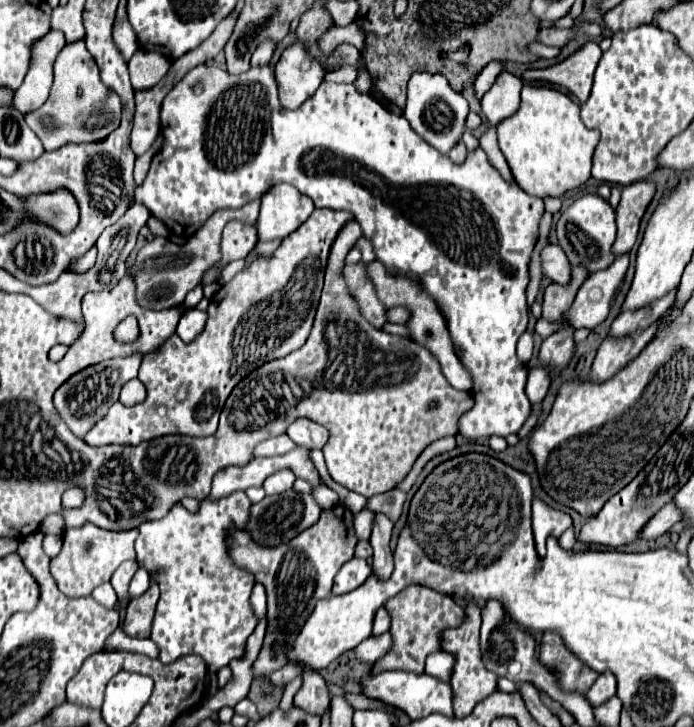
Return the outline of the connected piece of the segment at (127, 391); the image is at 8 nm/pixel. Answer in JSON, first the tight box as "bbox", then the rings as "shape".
{"bbox":[120,378,146,406],"shape":[[[138,378],[130,380],[120,392],[120,402],[124,406],[134,406],[138,404],[138,400],[144,400],[144,398],[146,398],[146,390],[142,388],[142,382]]]}

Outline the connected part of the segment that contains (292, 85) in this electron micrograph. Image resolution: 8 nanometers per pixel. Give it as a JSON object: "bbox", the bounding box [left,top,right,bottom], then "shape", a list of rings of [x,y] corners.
{"bbox":[276,42,328,110],"shape":[[[294,42],[288,46],[276,64],[276,80],[282,106],[288,110],[300,108],[304,100],[314,96],[326,72],[328,70],[324,64],[308,54],[304,42]]]}

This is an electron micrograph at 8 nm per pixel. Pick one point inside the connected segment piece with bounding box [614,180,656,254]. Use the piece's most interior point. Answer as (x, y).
(635, 199)

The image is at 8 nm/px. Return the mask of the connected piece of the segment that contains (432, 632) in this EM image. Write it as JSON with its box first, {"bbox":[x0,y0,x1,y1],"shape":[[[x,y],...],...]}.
{"bbox":[372,586,464,672],"shape":[[[406,586],[402,592],[398,592],[394,598],[390,598],[386,602],[386,610],[390,612],[390,618],[392,618],[390,634],[394,638],[394,648],[390,654],[386,654],[382,660],[378,660],[378,664],[374,664],[372,668],[394,668],[394,670],[408,670],[408,672],[424,672],[426,656],[440,650],[440,632],[444,628],[456,626],[464,620],[464,610],[452,598],[438,594],[432,588],[424,590],[424,586]]]}

